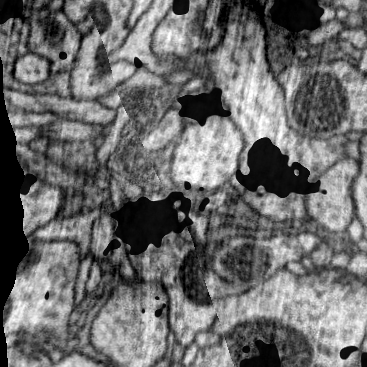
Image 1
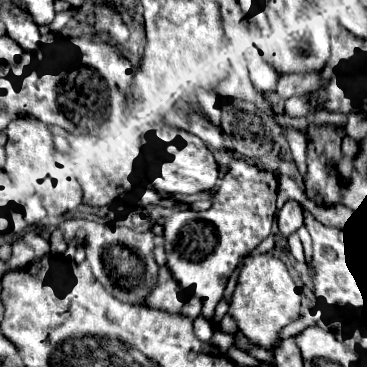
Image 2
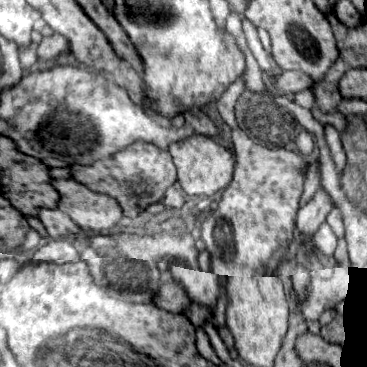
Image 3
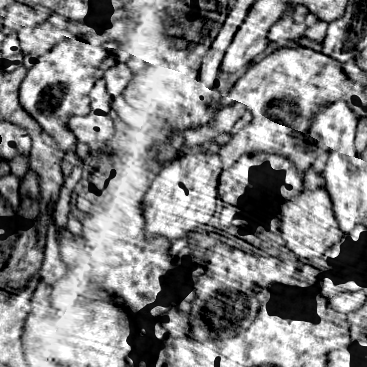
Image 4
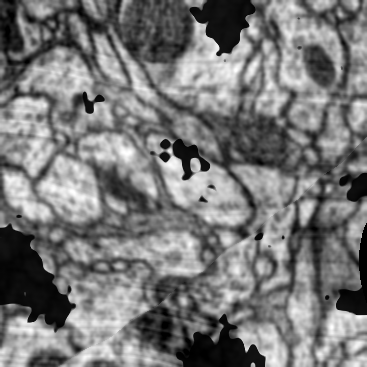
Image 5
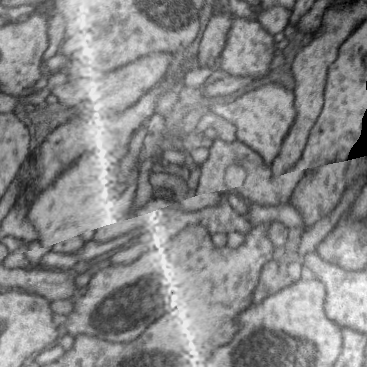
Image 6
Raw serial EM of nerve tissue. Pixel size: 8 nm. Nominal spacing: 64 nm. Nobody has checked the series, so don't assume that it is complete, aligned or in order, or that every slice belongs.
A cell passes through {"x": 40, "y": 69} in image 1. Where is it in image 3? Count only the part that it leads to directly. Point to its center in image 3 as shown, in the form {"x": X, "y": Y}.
{"x": 346, "y": 15}

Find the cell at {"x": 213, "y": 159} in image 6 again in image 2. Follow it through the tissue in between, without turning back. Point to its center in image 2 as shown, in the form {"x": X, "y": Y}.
{"x": 58, "y": 192}

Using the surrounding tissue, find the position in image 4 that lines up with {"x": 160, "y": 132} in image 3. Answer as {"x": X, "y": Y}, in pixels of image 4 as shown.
{"x": 230, "y": 145}

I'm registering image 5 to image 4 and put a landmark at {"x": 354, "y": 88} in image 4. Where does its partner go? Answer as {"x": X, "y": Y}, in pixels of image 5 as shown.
{"x": 4, "y": 89}

